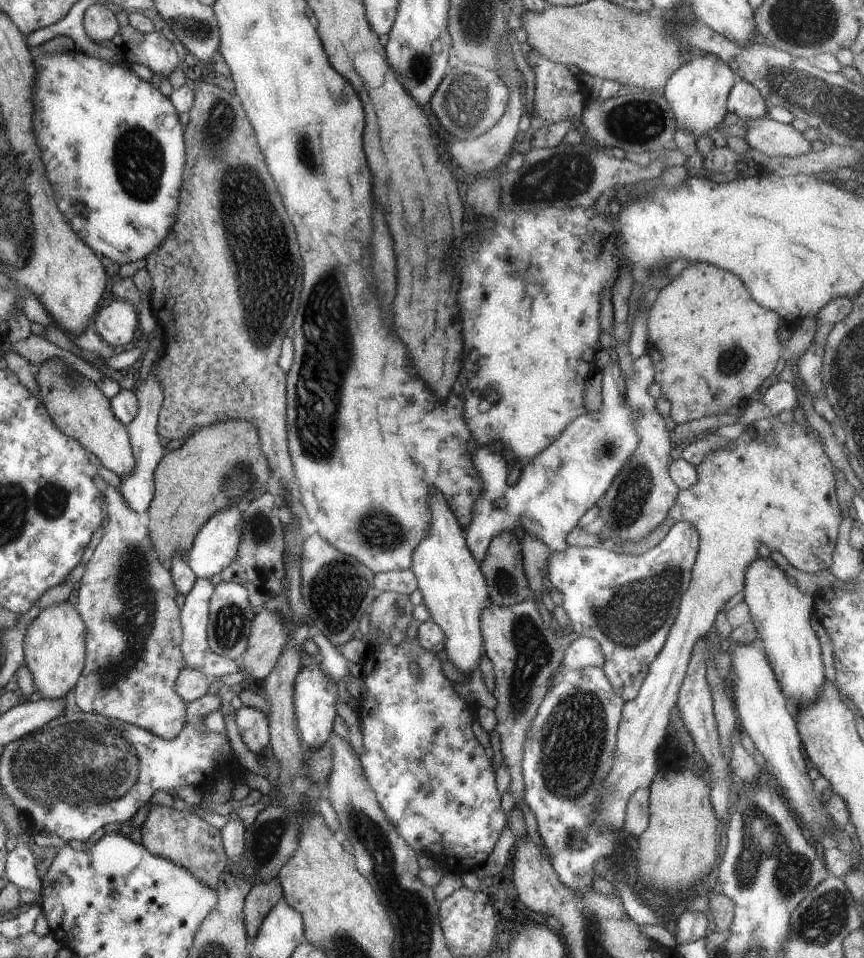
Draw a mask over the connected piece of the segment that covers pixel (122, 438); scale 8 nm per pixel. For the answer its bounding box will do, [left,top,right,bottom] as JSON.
[34,358,135,477]

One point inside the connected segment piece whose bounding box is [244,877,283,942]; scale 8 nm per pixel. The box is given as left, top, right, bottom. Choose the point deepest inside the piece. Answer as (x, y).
(261, 897)

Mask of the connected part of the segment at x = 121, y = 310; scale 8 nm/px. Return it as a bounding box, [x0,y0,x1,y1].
[93,298,138,348]

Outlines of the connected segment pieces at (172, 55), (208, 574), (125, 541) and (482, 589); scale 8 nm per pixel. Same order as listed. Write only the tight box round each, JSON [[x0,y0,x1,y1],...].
[[118,23,182,78],[187,506,243,578],[74,485,188,740],[411,490,491,676]]

